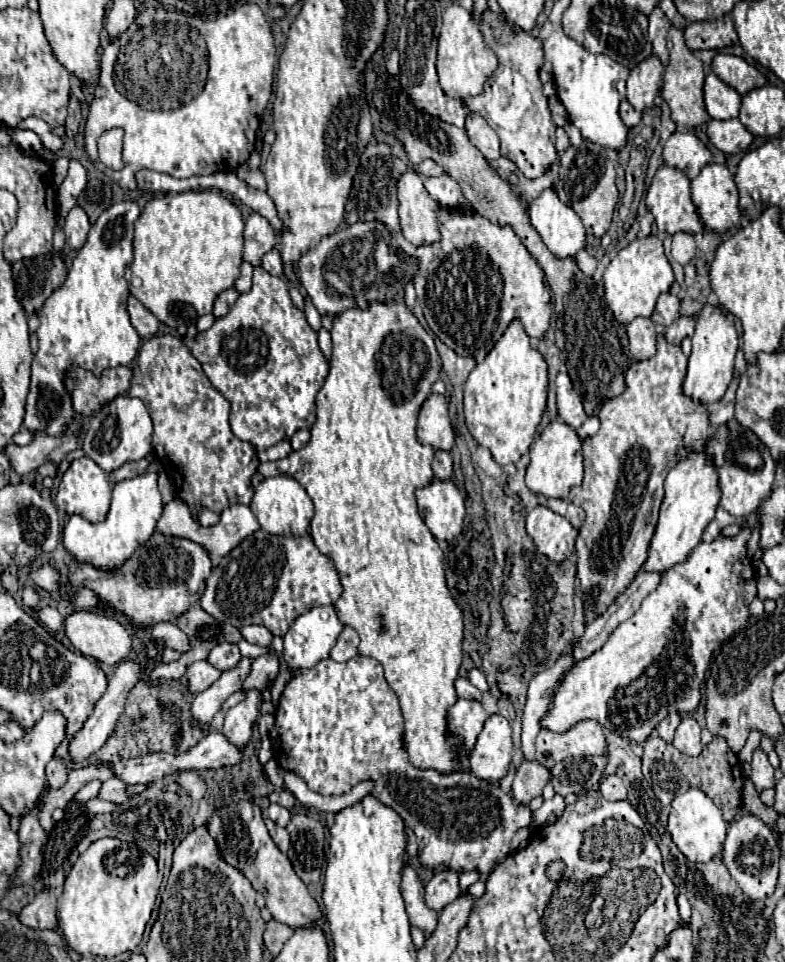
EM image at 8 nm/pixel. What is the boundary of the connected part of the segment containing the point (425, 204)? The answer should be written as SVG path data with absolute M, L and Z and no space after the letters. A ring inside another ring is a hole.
M411 169L405 175L401 175L397 183L397 197L399 197L401 229L405 239L415 247L441 241L441 235L437 229L439 207L425 191L423 177Z

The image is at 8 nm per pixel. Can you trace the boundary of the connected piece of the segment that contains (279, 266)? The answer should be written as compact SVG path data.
M271 249L267 255L263 255L261 267L263 267L267 273L271 273L271 275L283 277L283 261L281 261L281 255L279 255L277 249Z

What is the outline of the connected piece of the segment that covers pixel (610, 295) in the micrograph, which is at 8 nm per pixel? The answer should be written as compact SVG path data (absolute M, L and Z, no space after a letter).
M647 235L641 239L631 241L625 249L621 249L609 263L603 275L605 283L605 299L615 315L615 319L623 325L633 321L635 317L643 315L649 317L655 309L657 297L667 293L673 285L673 269L663 253L663 241L657 235Z

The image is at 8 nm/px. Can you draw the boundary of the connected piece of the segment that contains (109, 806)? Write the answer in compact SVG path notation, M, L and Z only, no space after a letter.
M91 799L91 801L85 803L85 809L87 809L87 813L96 815L112 813L117 809L117 805L114 803L105 803L105 801L101 801L101 799Z

